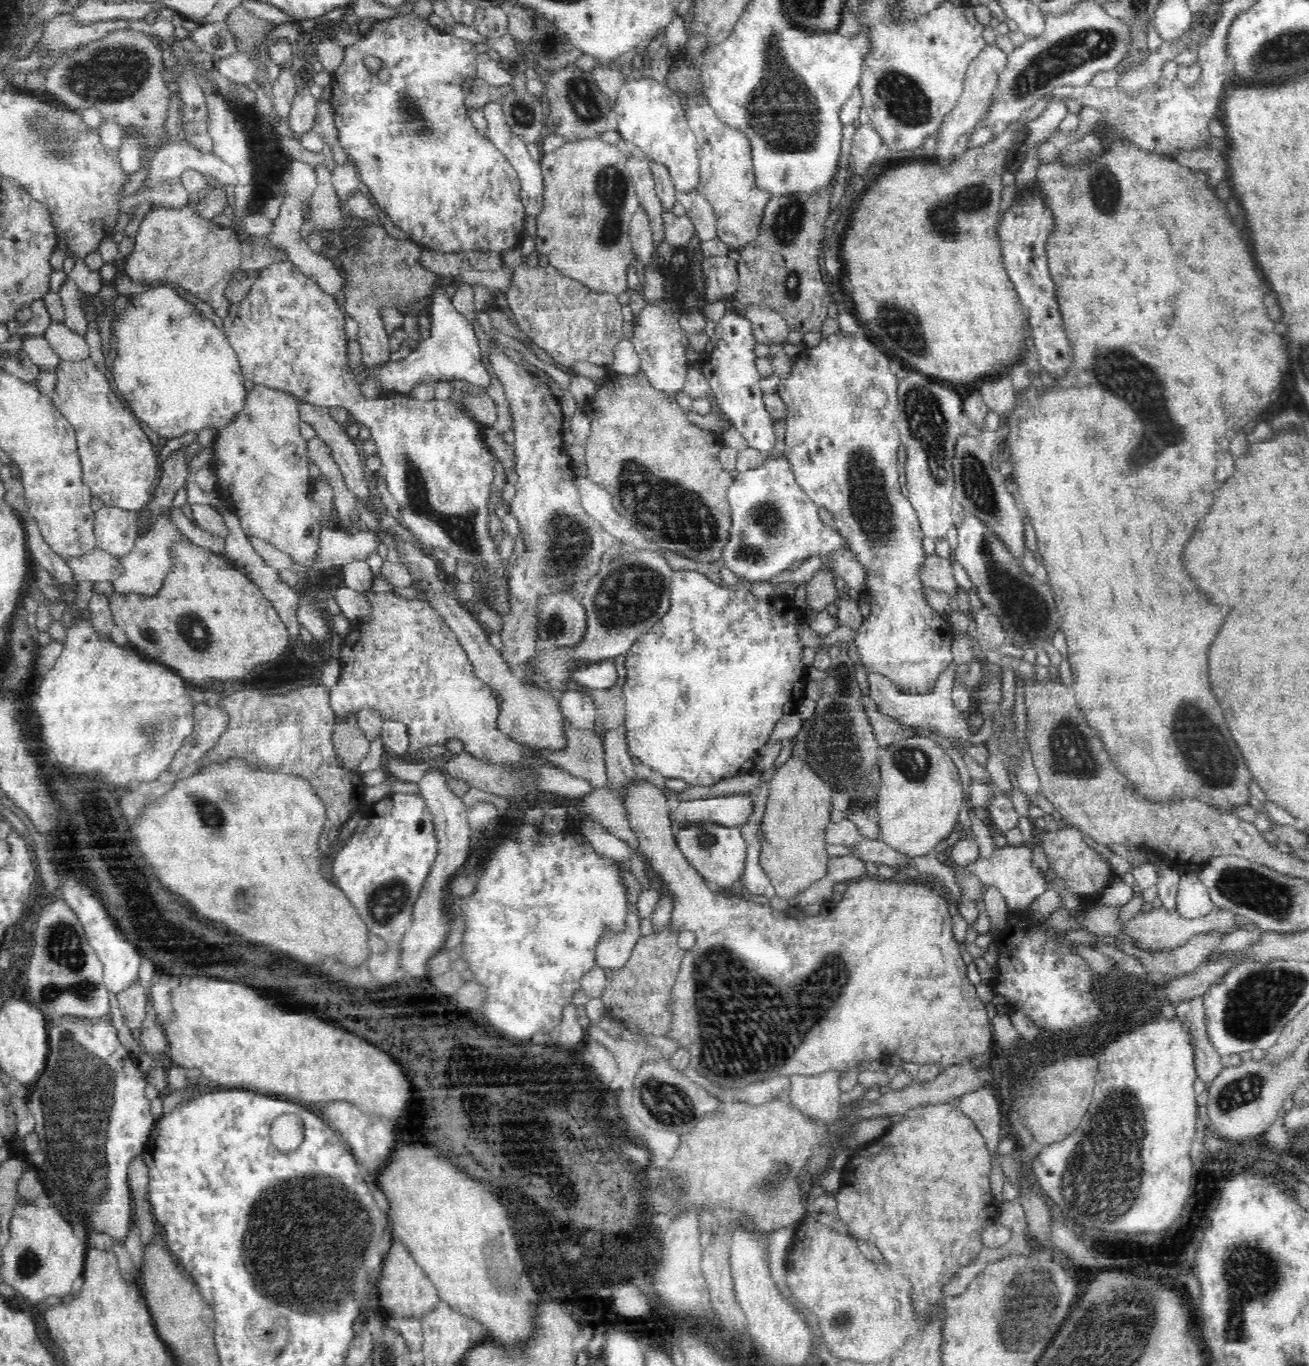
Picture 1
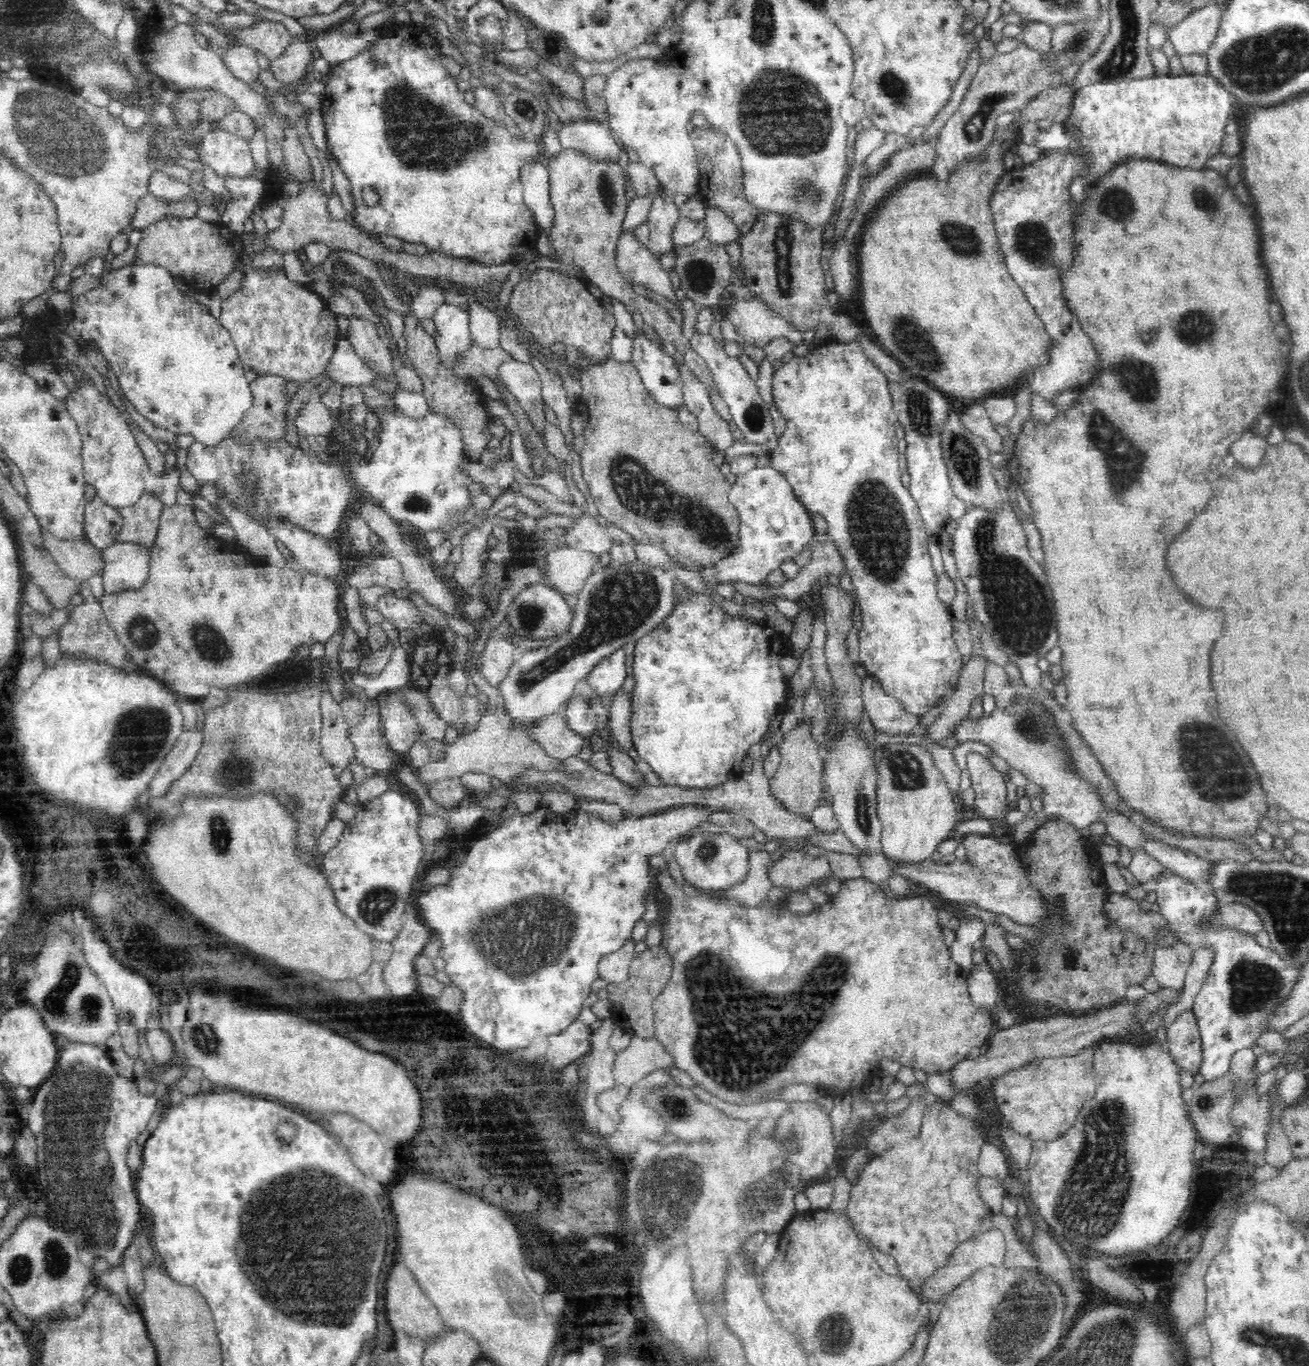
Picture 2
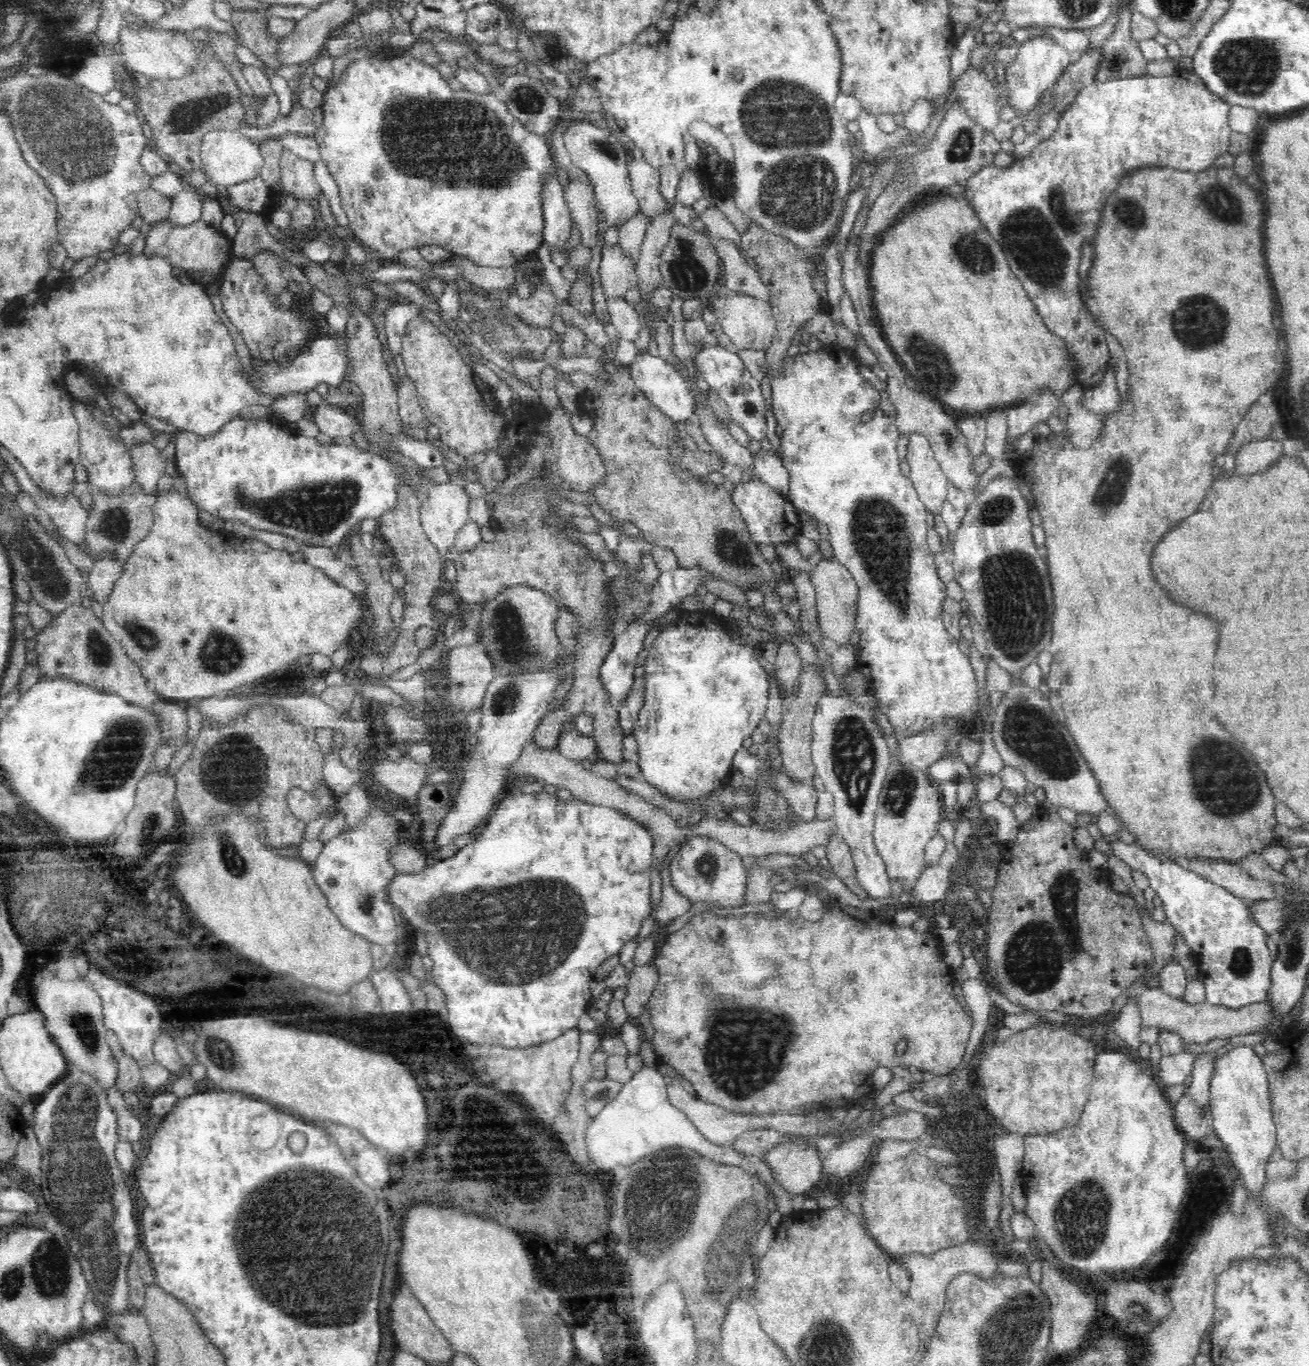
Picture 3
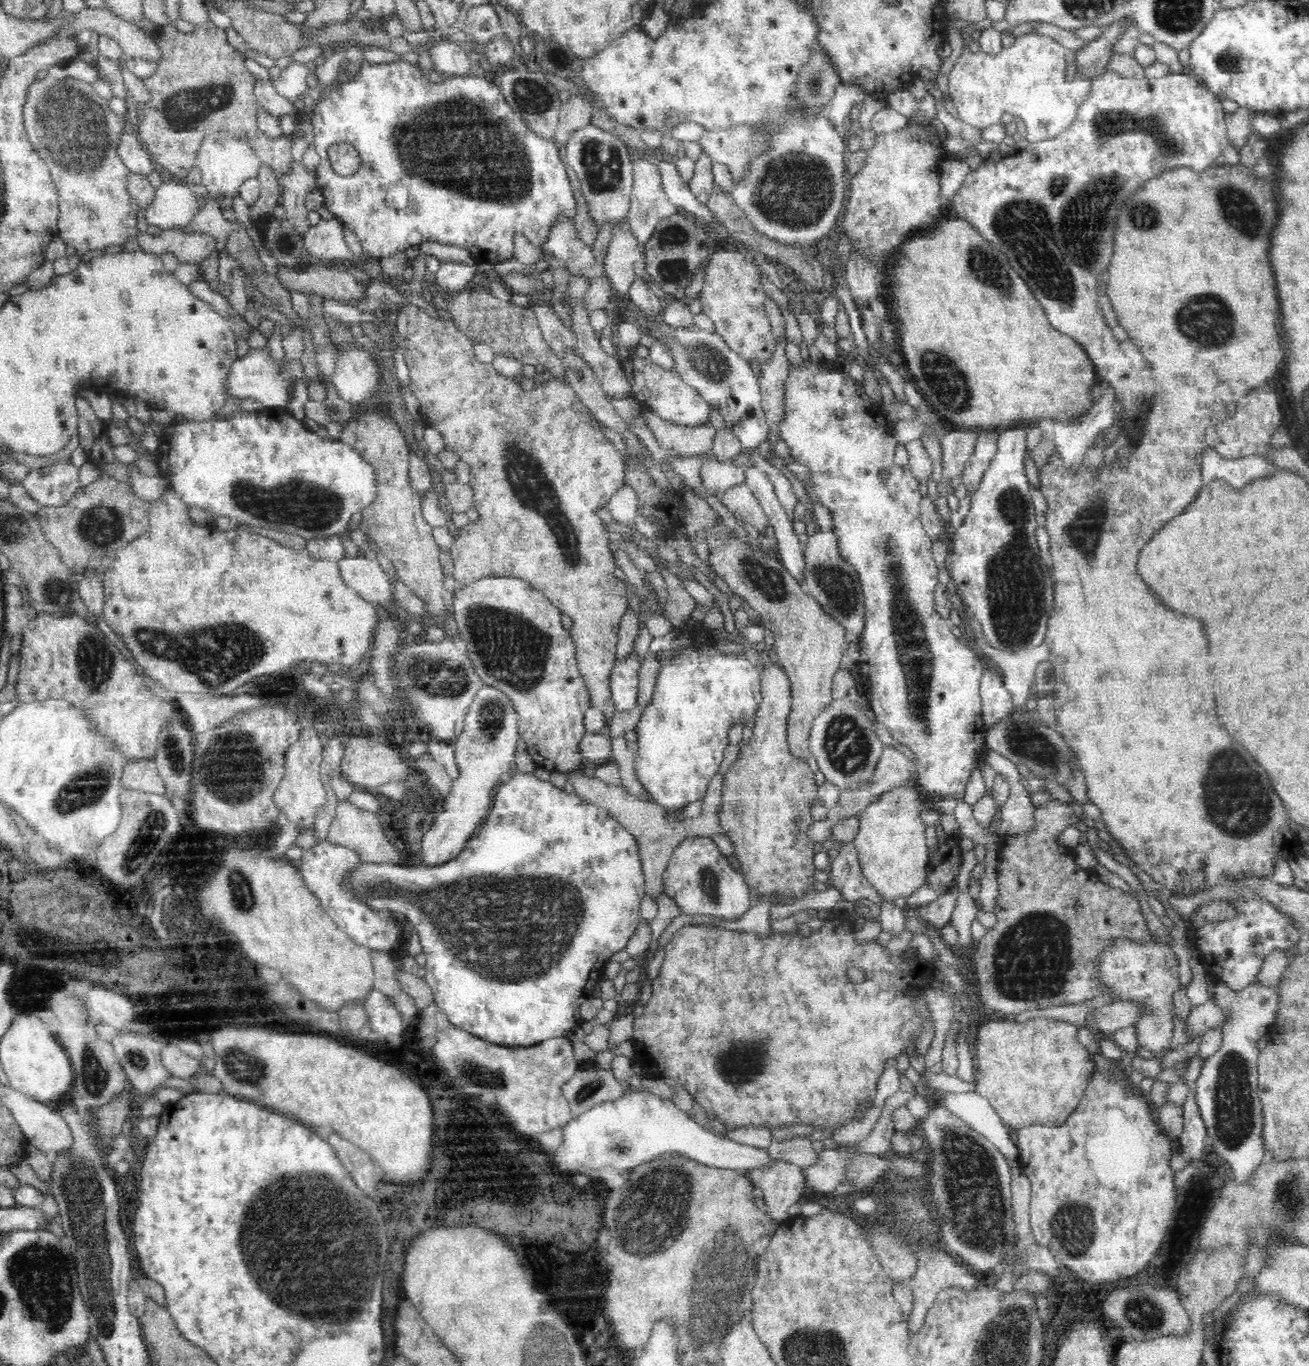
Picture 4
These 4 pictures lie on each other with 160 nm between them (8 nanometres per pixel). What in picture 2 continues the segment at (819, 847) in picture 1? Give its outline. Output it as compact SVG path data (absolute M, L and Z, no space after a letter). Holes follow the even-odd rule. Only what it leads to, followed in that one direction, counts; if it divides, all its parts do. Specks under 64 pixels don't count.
M800 720L788 734L783 734L782 742L777 745L781 761L774 776L769 779L773 796L786 805L788 810L808 818L825 795L821 777L823 759L818 741L814 739L814 721ZM783 849L783 853L768 873L774 887L789 892L805 891L809 885L834 876L824 853L812 855L803 849Z

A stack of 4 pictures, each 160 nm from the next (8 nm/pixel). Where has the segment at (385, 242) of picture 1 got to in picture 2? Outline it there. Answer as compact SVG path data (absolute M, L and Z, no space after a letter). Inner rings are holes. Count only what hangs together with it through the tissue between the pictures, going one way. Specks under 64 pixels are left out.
M350 319L347 339L351 342L355 353L373 374L371 385L393 398L398 392L396 373L392 365L392 355L389 352L388 341L382 341L376 333L374 323L364 319Z

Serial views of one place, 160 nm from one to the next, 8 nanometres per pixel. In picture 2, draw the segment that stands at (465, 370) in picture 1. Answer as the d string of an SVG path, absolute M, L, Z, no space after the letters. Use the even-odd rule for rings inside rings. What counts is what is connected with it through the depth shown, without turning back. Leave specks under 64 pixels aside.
M442 304L433 317L436 325L436 347L446 367L453 368L458 353L468 350L474 340L469 333L469 314L466 308L456 304ZM343 335L336 339L332 354L321 373L326 383L336 382L345 387L370 385L373 381L373 374Z

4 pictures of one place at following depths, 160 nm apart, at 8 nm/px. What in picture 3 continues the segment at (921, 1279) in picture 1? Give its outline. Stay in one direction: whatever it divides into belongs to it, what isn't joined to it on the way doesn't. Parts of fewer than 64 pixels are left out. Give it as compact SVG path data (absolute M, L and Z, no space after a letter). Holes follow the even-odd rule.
M912 1151L905 1153L902 1160L875 1162L867 1169L860 1193L862 1222L884 1250L892 1254L930 1254L970 1238L968 1230L973 1228L966 1218L964 1200L954 1194L950 1184L934 1176L934 1166L932 1160L918 1158Z

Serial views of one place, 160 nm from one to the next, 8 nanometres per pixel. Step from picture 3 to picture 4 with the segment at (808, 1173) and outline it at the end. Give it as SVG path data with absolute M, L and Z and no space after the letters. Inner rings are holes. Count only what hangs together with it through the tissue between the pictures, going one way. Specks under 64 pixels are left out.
M775 1160L770 1169L748 1170L744 1176L753 1187L760 1187L764 1194L765 1212L778 1223L790 1217L788 1210L806 1191L803 1170L783 1161Z

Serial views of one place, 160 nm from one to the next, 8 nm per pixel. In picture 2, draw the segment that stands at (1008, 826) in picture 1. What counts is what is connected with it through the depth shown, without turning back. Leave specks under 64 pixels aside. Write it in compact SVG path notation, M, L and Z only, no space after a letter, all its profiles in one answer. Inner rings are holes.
M969 750L966 768L970 774L975 802L973 807L985 819L1000 819L1005 813L1007 788L1004 777L986 755Z

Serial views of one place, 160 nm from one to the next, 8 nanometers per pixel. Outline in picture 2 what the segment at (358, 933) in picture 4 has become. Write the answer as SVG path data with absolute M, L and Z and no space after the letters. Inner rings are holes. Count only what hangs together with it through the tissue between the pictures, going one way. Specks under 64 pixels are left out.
M384 792L358 808L356 816L345 824L336 846L324 853L321 872L332 889L336 906L355 922L358 930L370 936L372 942L391 943L403 927L402 915L414 897L411 888L425 851L418 832L423 815L416 802L408 796L402 796L400 792Z

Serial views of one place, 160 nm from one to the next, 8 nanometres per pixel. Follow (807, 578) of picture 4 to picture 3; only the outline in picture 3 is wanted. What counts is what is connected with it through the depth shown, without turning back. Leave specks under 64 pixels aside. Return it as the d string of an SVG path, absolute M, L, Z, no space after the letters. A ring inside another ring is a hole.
M823 557L816 566L812 566L811 579L816 589L817 628L822 636L835 641L838 645L846 645L852 632L856 630L856 614L858 614L859 588L854 576L838 559Z

